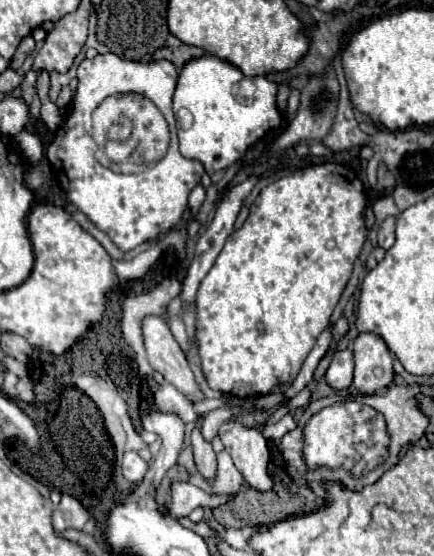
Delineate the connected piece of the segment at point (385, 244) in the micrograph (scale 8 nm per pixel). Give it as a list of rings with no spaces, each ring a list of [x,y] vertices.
[[[387,218],[379,230],[379,246],[383,250],[389,250],[395,242],[395,218]]]

